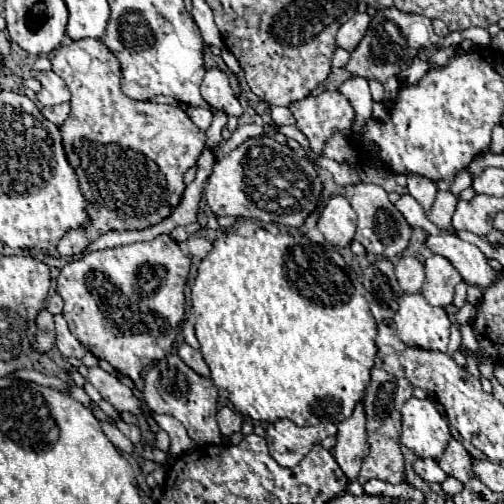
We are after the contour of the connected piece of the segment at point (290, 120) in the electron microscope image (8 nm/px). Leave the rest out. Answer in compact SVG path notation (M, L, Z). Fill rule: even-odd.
M271 107L271 117L277 125L295 125L295 117L287 107Z

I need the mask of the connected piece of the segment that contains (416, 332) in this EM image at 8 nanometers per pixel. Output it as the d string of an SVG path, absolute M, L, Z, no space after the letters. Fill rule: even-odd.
M421 293L401 295L395 329L397 337L409 347L445 353L451 321L441 307L431 307Z

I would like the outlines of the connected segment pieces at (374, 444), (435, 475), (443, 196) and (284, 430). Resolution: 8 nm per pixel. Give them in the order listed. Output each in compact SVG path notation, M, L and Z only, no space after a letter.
M381 369L371 371L371 383L365 391L363 409L367 419L367 441L369 455L363 459L363 467L359 473L359 483L365 485L369 479L381 479L387 483L403 483L405 481L405 457L401 451L401 407L413 395L413 385L407 379L399 379Z
M417 459L415 471L429 483L443 483L447 479L447 473L439 467L435 459Z
M437 191L437 197L431 205L431 209L427 209L427 217L441 229L449 229L453 233L453 227L451 227L451 215L455 211L455 205L457 205L457 197L451 193L451 191Z
M281 419L267 427L269 453L281 467L295 467L315 443L335 433L337 427L331 421L319 423L317 427L299 427L289 419Z

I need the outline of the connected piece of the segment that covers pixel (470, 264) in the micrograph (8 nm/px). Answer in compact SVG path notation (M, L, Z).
M427 235L427 247L451 261L451 265L461 273L469 285L489 287L495 283L499 271L495 271L483 251L467 241L461 241L457 235Z

